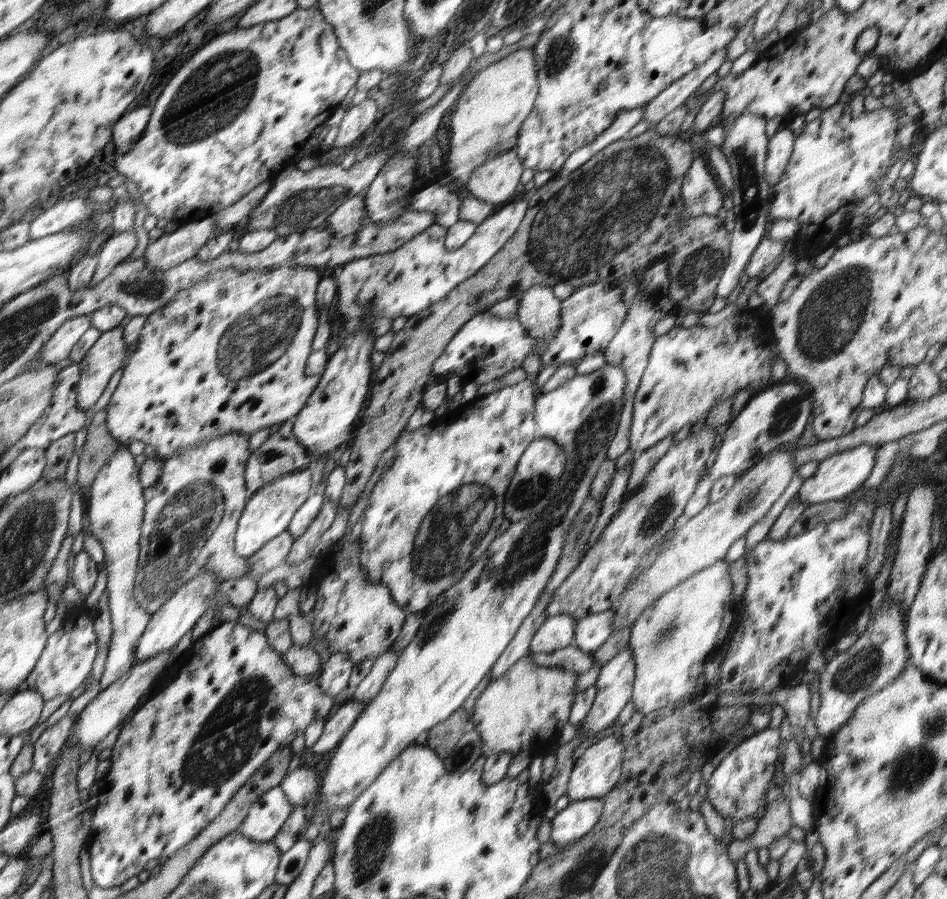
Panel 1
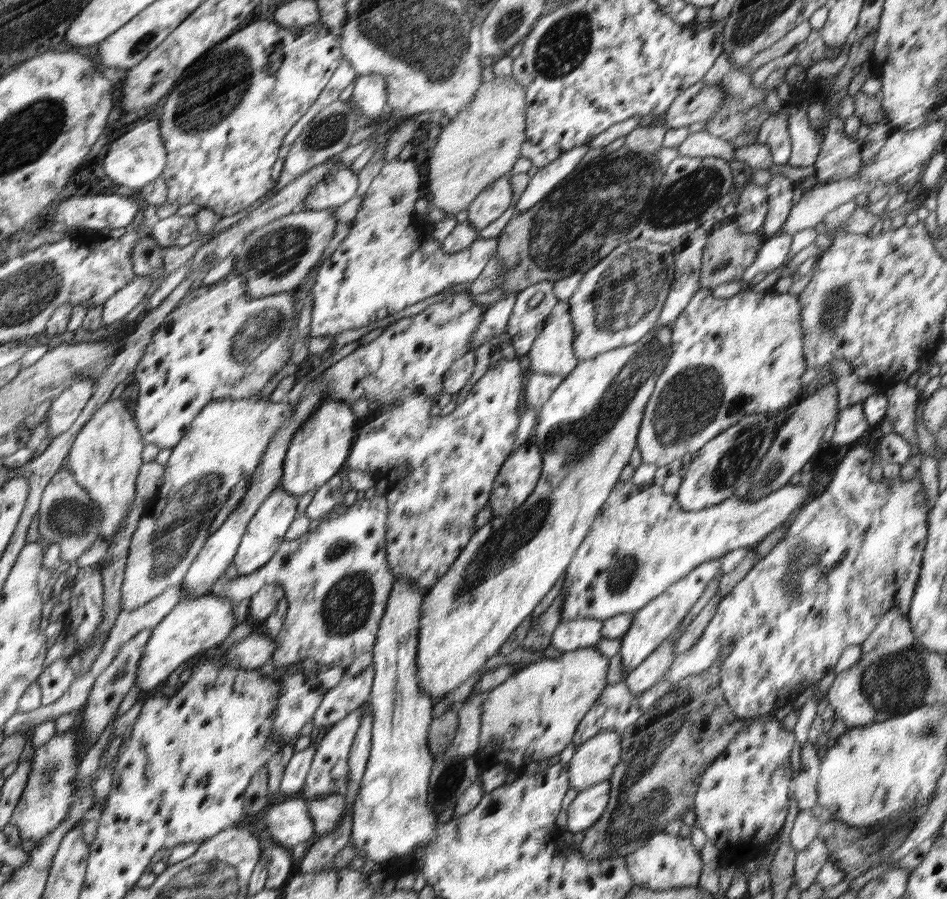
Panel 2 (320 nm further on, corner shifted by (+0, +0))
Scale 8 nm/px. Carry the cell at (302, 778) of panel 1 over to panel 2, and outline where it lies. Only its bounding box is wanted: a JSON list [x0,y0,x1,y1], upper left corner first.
[306,794,347,839]

